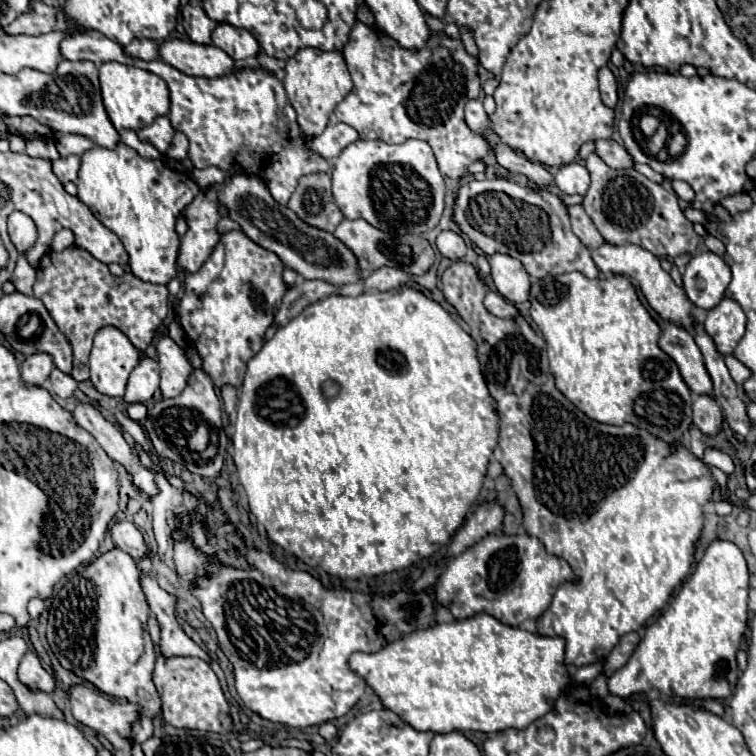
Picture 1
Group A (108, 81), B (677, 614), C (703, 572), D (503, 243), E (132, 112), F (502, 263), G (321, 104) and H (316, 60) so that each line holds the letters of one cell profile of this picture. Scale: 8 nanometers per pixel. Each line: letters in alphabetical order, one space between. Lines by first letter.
A E
B C
D
F
G H

